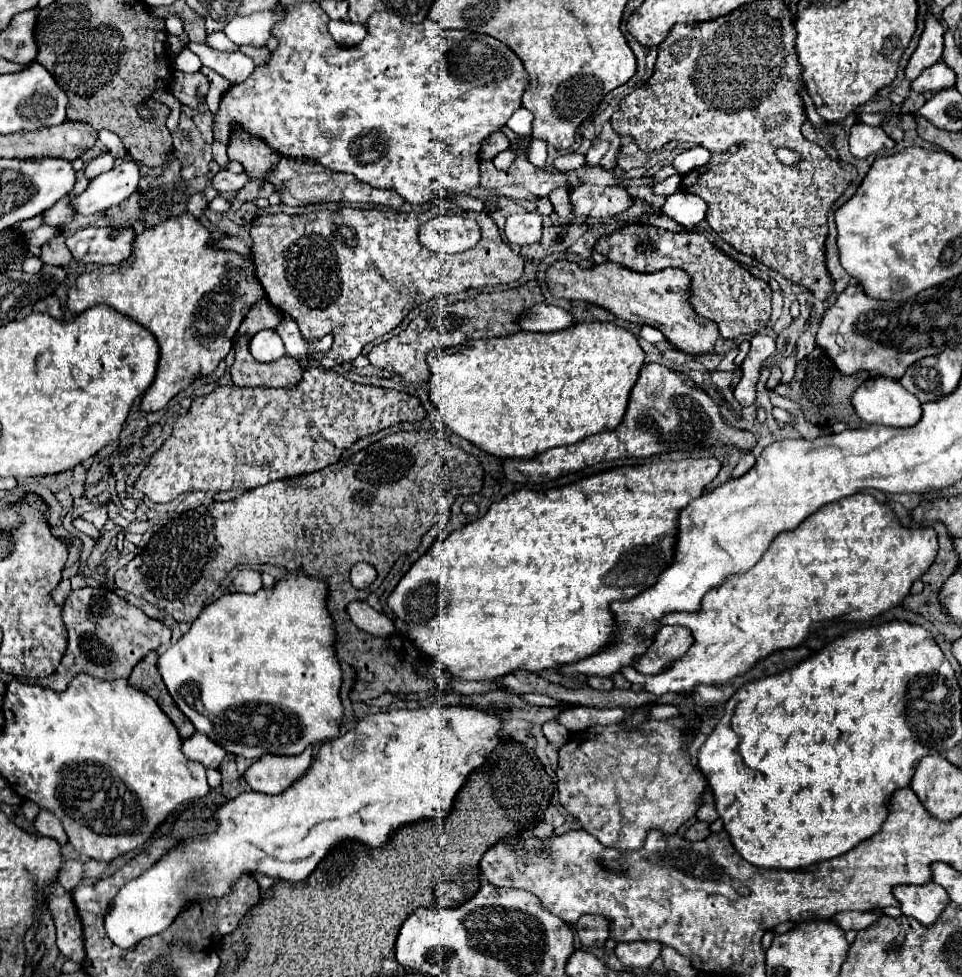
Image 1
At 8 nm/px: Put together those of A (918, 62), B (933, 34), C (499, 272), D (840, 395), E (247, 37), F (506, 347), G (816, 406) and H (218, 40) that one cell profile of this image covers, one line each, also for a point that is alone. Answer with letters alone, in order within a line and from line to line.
A B
C
D G
E
F
H

